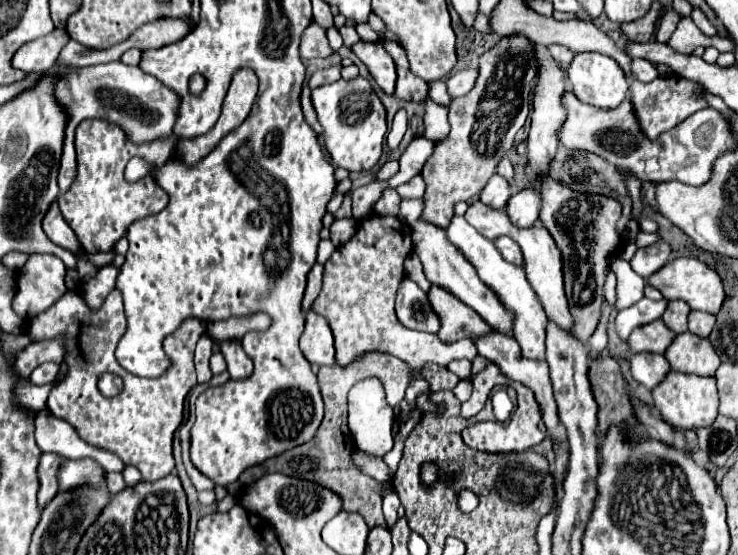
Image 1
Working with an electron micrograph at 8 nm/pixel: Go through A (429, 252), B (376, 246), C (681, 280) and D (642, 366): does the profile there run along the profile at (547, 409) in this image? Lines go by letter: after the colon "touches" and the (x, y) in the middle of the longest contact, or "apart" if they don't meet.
A: touches (503, 333)
B: touches (475, 346)
C: apart
D: apart

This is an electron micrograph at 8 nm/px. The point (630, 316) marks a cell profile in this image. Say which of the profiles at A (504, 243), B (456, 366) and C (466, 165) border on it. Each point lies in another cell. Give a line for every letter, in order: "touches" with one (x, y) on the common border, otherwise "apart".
A: apart
B: apart
C: apart

